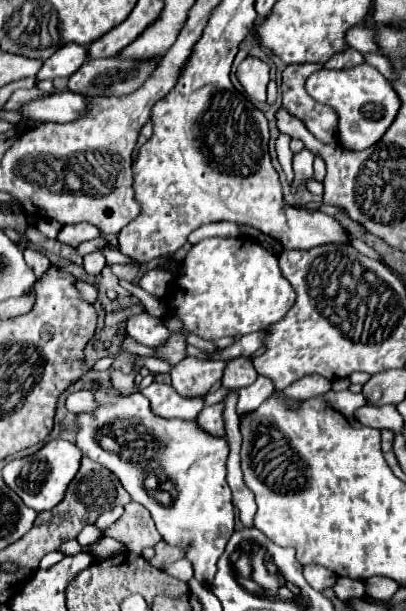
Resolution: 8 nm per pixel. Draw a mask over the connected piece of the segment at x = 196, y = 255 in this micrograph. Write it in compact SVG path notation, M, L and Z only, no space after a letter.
M213 236L193 244L181 264L181 270L183 272L173 280L173 290L165 298L165 306L167 316L177 316L183 326L179 332L169 332L169 338L161 346L153 348L155 358L161 358L171 366L179 364L179 360L187 356L187 334L201 336L209 342L223 336L245 336L249 332L265 330L271 324L277 324L295 304L295 290L291 288L291 284L287 284L287 280L283 280L277 254L269 252L259 242L243 236Z

